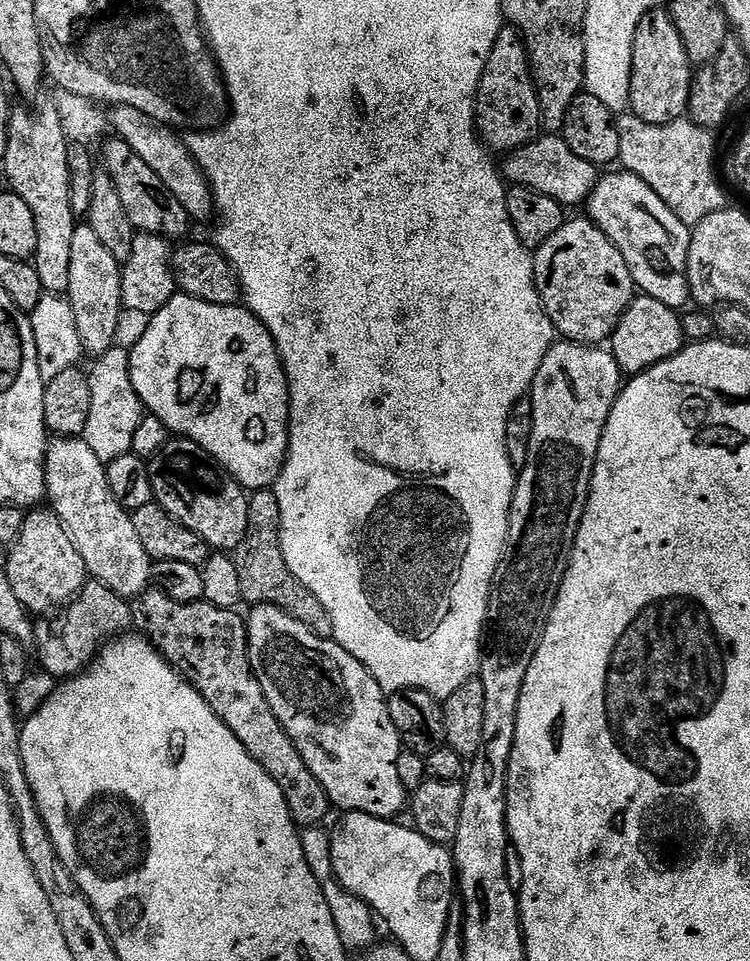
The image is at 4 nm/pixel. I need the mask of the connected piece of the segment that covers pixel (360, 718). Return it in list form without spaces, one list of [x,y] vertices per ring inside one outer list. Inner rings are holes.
[[[259,604],[246,616],[250,666],[270,702],[270,710],[294,742],[310,774],[324,787],[329,801],[340,810],[365,812],[380,819],[392,820],[406,808],[406,789],[398,778],[398,758],[402,751],[400,731],[390,718],[385,689],[373,678],[362,662],[319,631],[294,619],[272,604]]]

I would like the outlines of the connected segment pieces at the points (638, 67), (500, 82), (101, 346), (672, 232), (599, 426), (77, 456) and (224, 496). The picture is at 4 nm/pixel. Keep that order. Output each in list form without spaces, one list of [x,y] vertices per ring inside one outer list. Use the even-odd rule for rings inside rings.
[[[664,10],[648,16],[637,30],[635,47],[631,111],[638,118],[656,124],[685,119],[692,102],[694,61],[675,20]]]
[[[512,26],[501,28],[500,36],[485,63],[484,74],[480,77],[480,89],[477,90],[474,101],[474,119],[479,135],[486,141],[489,149],[501,148],[504,154],[511,154],[517,148],[527,148],[542,132],[541,93],[538,88],[518,86],[524,64],[522,52],[518,48],[512,48],[512,35],[516,32],[517,29]]]
[[[87,224],[76,229],[70,252],[70,282],[66,299],[71,306],[78,327],[79,340],[85,353],[92,358],[101,356],[111,349],[117,340],[116,332],[123,309],[121,286],[123,284],[122,266],[106,249],[101,240]]]
[[[617,170],[613,176],[608,176],[597,183],[595,191],[586,201],[587,215],[592,223],[599,225],[609,238],[618,246],[618,250],[626,258],[630,266],[630,274],[637,289],[643,295],[654,298],[666,306],[683,310],[690,304],[690,285],[688,282],[688,265],[692,250],[692,233],[690,228],[680,221],[674,210],[658,196],[642,178],[632,172]]]
[[[553,343],[530,389],[536,444],[548,444],[548,440],[564,440],[564,444],[600,444],[621,387],[620,367],[607,347]]]
[[[57,437],[49,443],[45,460],[45,491],[49,502],[52,502],[52,511],[62,522],[67,537],[86,563],[93,579],[125,600],[139,596],[149,587],[150,576],[154,574],[153,561],[148,557],[134,529],[131,513],[119,503],[109,486],[105,463],[81,437]]]
[[[182,438],[180,446],[180,466],[184,472],[194,472],[204,478],[216,478],[220,484],[216,486],[214,496],[204,496],[202,494],[192,494],[190,490],[176,486],[172,482],[162,482],[155,480],[152,484],[152,499],[158,502],[161,508],[171,509],[177,522],[184,524],[200,535],[212,550],[233,550],[243,542],[244,535],[248,528],[248,503],[249,493],[240,487],[239,482],[229,476],[207,452],[202,451],[193,440]]]

